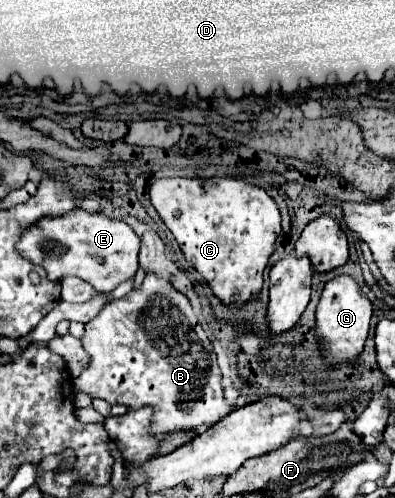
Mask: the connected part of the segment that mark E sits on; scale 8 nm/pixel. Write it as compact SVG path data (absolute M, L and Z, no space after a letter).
M75 208L65 216L45 216L31 224L19 238L17 250L23 258L45 268L51 280L65 276L79 276L89 282L97 292L111 292L121 282L135 276L139 264L139 236L123 220L107 218L103 214L91 214Z

